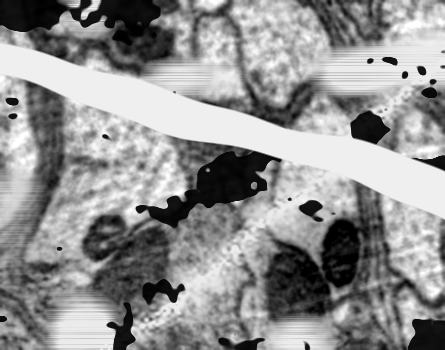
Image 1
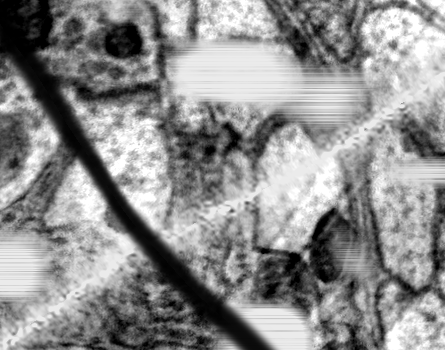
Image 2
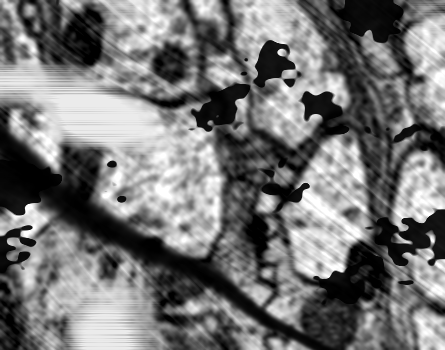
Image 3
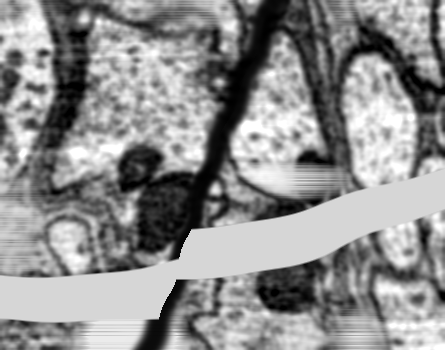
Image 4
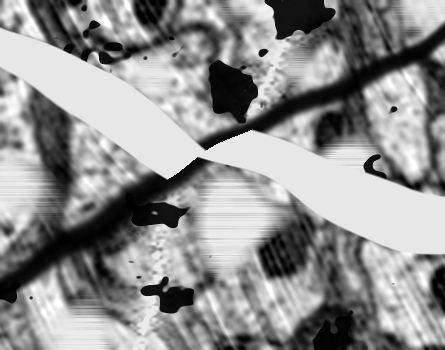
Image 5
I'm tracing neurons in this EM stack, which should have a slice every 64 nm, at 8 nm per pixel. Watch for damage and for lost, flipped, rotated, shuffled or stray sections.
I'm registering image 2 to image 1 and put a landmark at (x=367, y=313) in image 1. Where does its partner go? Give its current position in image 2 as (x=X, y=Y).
(x=353, y=316)

